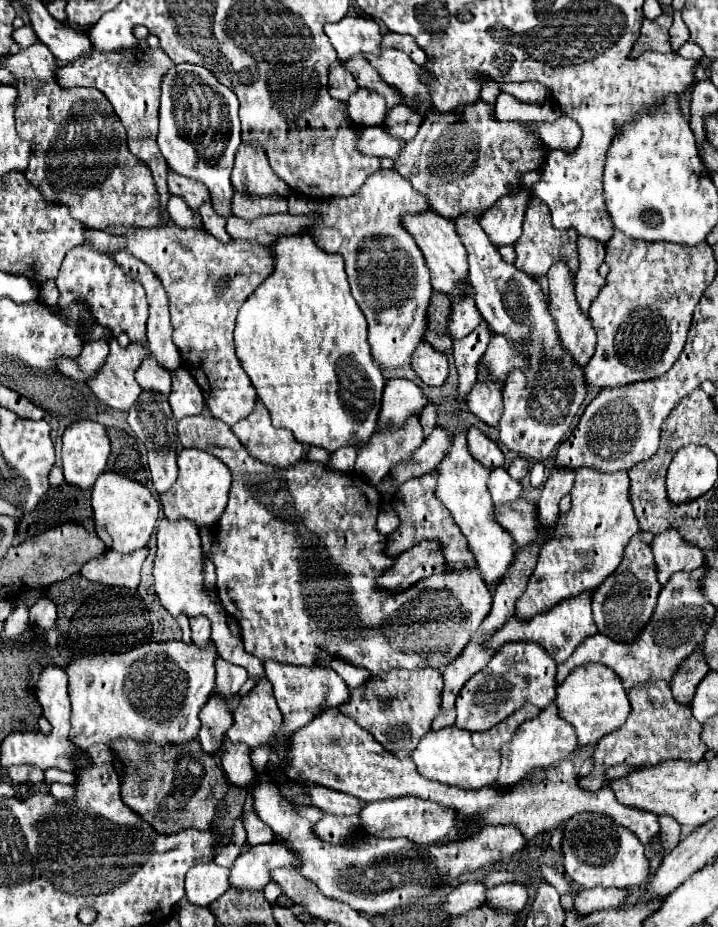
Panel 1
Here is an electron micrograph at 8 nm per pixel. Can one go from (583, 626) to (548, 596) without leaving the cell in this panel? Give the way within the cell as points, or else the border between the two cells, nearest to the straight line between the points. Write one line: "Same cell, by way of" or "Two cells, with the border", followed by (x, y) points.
Two cells, with the border (515, 615), (522, 621), (529, 621), (539, 614), (552, 610), (563, 600), (576, 598), (584, 593), (592, 593)

